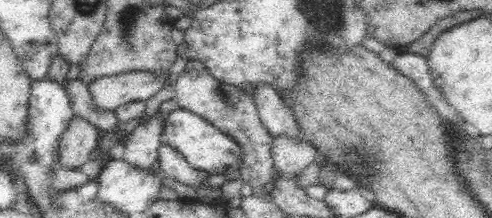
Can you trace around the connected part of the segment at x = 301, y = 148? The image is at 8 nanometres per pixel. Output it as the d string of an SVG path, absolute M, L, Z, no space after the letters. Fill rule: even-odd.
M288 137L273 139L273 167L282 174L295 179L304 171L304 168L319 158L314 146L302 141L293 141Z

